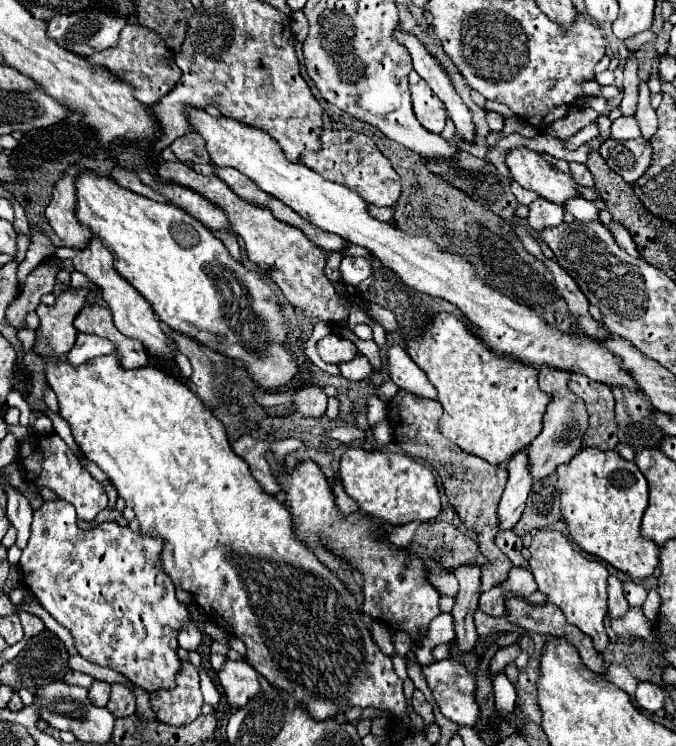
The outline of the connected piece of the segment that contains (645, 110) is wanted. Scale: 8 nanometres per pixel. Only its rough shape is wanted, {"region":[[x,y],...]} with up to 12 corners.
{"region":[[640,81],[638,111],[634,115],[642,137],[650,139],[658,129],[656,111],[650,105],[650,89]]}

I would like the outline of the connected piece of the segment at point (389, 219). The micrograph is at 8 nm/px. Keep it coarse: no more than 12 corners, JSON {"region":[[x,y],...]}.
{"region":[[368,205],[374,219],[394,223],[392,207]]}

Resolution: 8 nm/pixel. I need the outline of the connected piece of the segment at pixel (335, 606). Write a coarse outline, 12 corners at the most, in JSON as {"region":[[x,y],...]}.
{"region":[[120,355],[46,363],[172,583],[314,719],[402,679],[224,425]]}

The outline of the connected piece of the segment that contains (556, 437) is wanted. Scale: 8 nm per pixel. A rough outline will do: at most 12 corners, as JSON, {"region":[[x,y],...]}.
{"region":[[542,367],[552,401],[528,445],[530,473],[548,477],[582,449],[584,403],[570,373]]}

